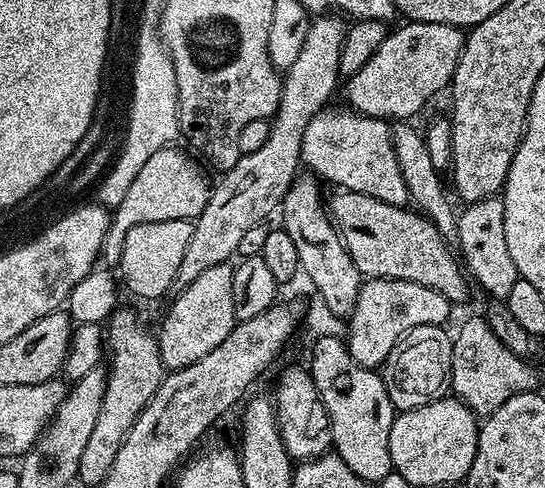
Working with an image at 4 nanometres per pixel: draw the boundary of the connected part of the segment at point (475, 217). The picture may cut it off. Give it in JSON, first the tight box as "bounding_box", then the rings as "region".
{"bounding_box":[455,196,520,301],"region":[[[499,196],[489,197],[469,202],[463,209],[455,220],[455,238],[463,264],[473,282],[478,283],[489,298],[504,301],[520,278],[505,242],[503,201]]]}

